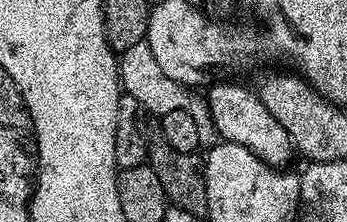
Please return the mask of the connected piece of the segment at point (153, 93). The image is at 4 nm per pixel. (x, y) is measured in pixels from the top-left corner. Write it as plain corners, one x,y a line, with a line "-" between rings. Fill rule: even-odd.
145,38
137,45
130,46
130,49
120,54
118,63
120,65
120,82
123,91
132,96
141,107
155,117
162,117
171,111
185,110
186,113
194,116
194,122
198,125
198,134
201,145
210,146
217,141
218,135
209,112
207,99
197,92
193,87
180,82
175,82
167,77
162,71
162,66
155,61
151,53
150,44

